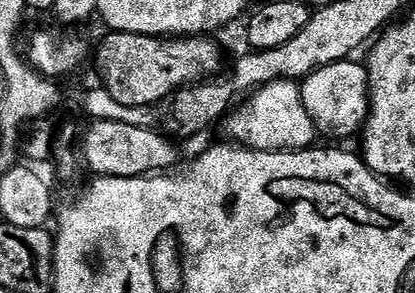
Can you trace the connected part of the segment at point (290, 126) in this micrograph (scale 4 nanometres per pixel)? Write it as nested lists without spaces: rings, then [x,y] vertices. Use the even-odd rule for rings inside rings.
[[[279,79],[259,87],[227,117],[227,130],[236,143],[254,150],[303,150],[317,138],[307,110],[301,100],[300,85],[292,79]]]

